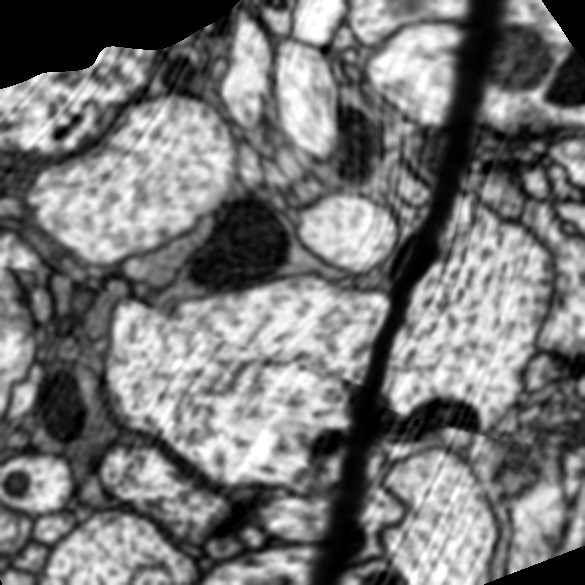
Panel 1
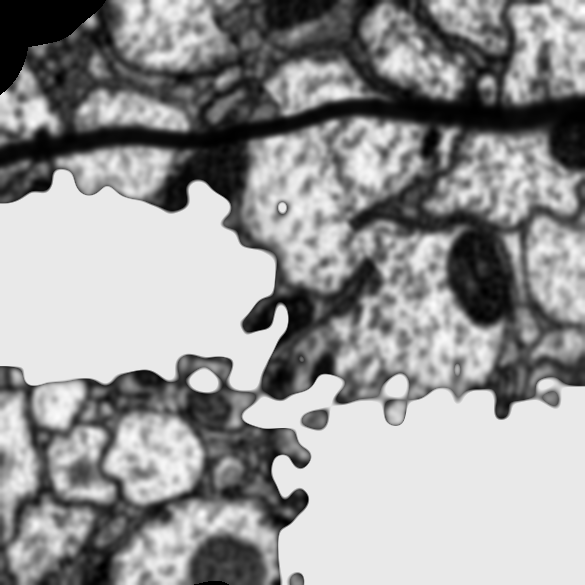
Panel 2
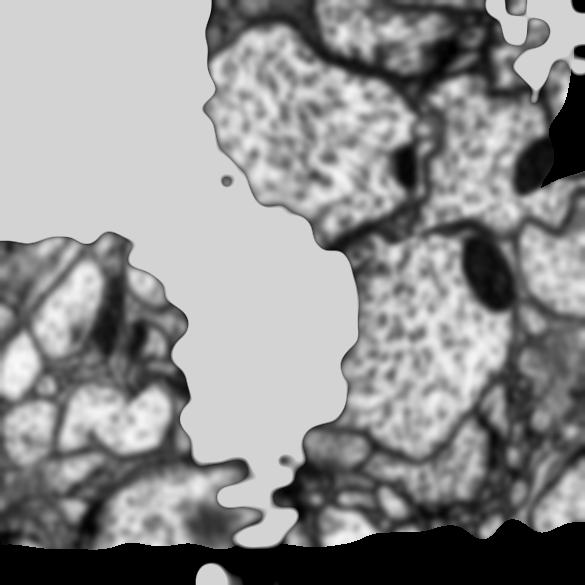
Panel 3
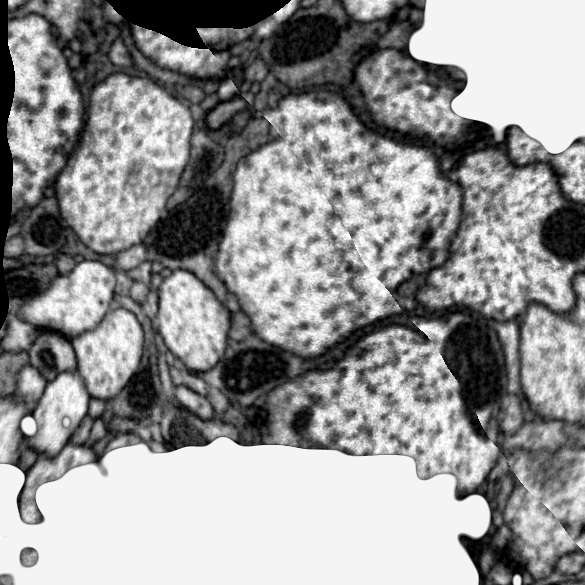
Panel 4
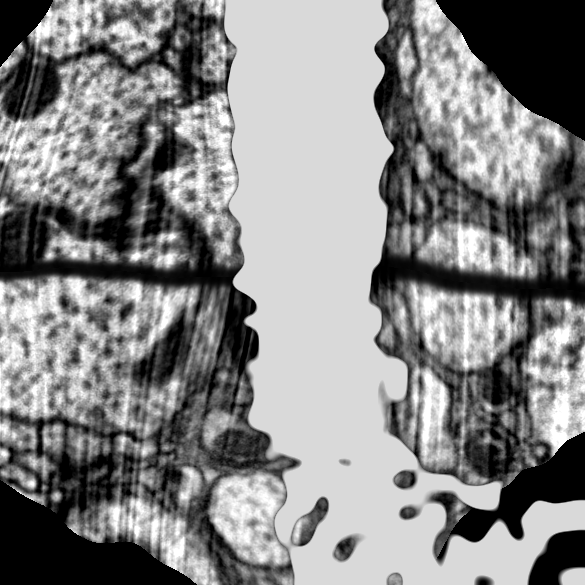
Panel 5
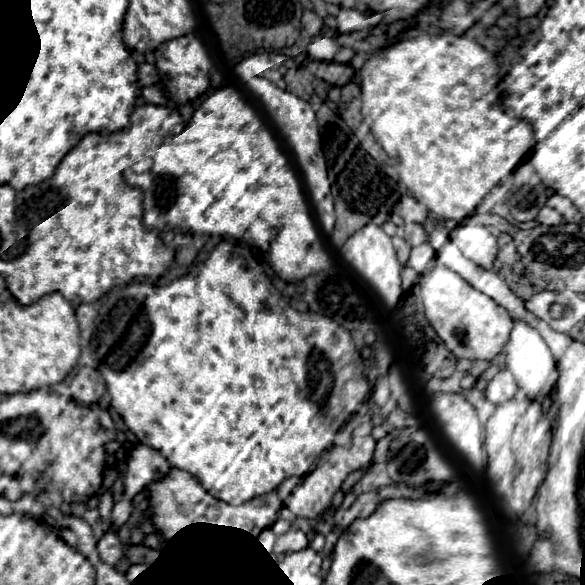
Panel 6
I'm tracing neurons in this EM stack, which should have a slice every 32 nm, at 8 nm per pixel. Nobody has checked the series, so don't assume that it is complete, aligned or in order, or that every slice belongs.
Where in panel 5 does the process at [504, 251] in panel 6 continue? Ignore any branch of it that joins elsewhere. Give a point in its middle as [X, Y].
[458, 412]

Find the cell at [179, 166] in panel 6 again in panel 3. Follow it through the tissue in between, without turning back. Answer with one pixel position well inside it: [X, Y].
[291, 137]

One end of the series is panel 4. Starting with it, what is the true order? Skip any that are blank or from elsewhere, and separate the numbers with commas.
4, 2, 1, 5, 3, 6

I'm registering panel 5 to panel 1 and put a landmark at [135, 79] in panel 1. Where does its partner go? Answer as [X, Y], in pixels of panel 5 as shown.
[533, 366]

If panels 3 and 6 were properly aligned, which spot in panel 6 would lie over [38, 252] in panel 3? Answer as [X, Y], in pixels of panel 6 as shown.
[490, 261]

